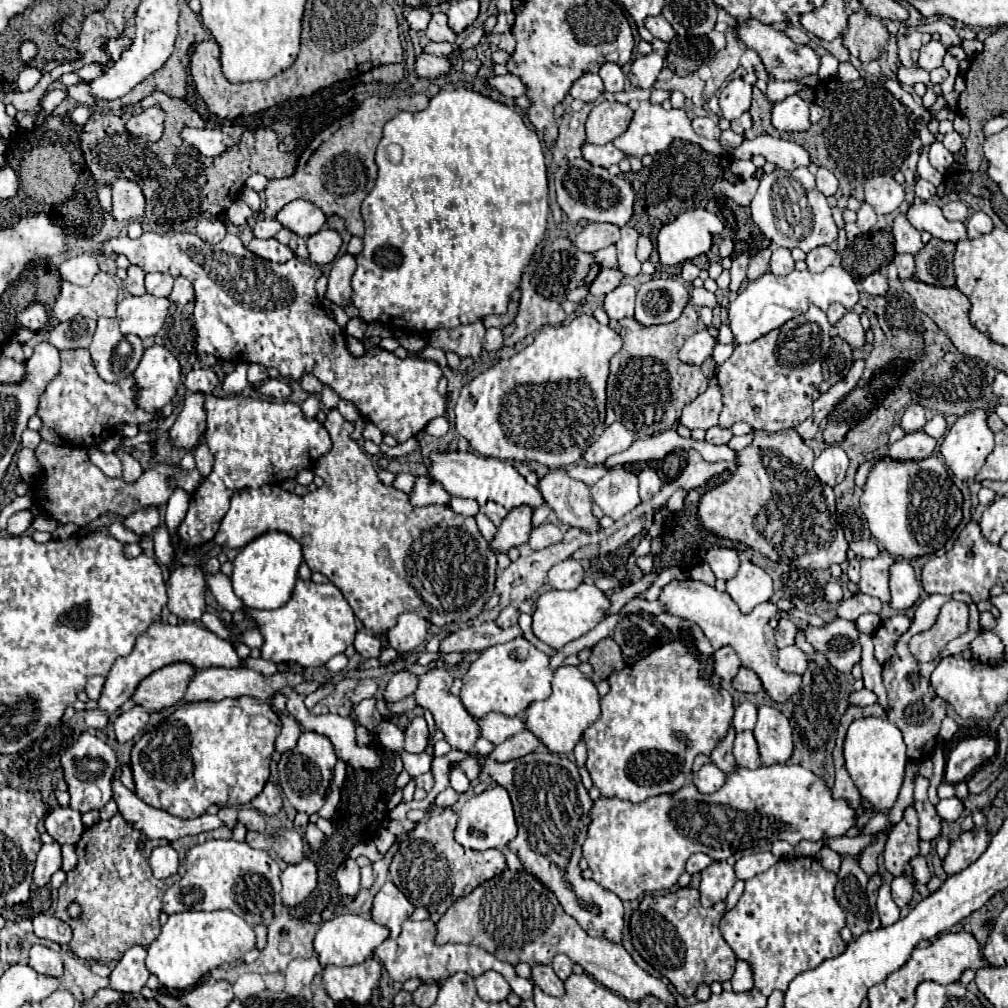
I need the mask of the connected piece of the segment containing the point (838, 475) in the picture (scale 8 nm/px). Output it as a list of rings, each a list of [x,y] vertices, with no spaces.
[[[838,445],[824,449],[822,455],[816,457],[814,461],[814,473],[824,485],[830,487],[838,485],[846,477],[846,469],[848,469],[848,455]]]

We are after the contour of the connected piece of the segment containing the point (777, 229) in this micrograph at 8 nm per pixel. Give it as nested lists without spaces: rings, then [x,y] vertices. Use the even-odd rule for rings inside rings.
[[[806,167],[794,171],[776,169],[770,175],[764,175],[750,203],[750,211],[760,231],[778,247],[800,247],[804,253],[808,253],[814,247],[832,245],[838,239],[838,227],[834,223],[832,209],[826,197],[816,189],[814,175]]]

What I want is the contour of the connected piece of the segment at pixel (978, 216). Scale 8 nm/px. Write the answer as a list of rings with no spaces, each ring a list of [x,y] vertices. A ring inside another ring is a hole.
[[[974,213],[972,217],[968,217],[968,221],[964,223],[966,231],[968,231],[968,239],[976,239],[984,233],[992,231],[992,219],[986,213]]]

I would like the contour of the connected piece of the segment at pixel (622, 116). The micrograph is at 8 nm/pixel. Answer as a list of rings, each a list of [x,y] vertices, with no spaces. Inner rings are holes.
[[[602,101],[586,119],[586,143],[606,145],[626,131],[632,119],[632,109],[622,103]]]

